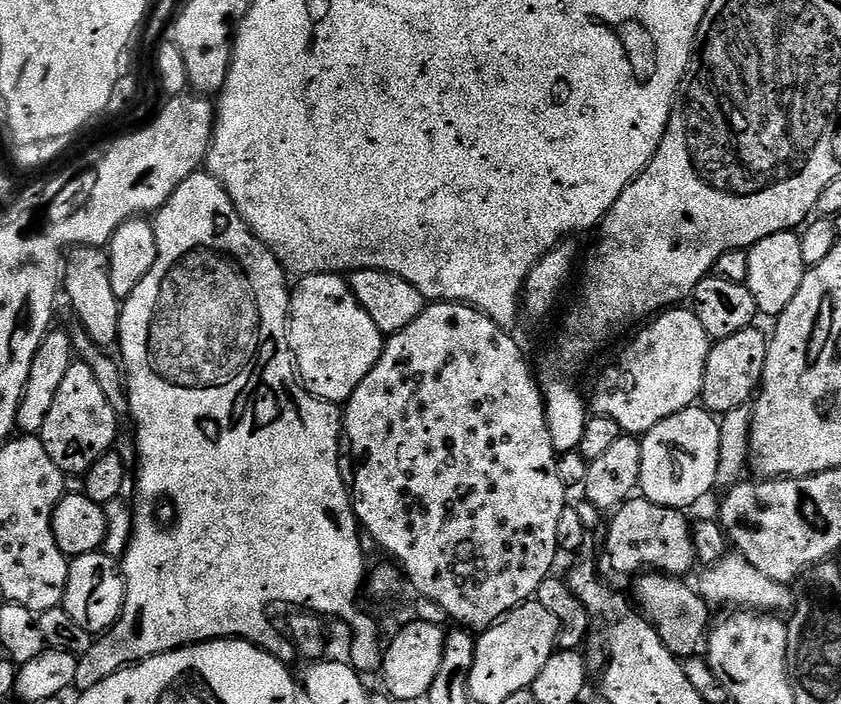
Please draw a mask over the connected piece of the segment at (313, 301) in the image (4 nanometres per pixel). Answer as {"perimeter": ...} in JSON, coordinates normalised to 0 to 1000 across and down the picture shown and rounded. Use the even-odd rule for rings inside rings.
{"perimeter":[[[379,386],[376,392],[360,393],[356,402],[357,405],[353,409],[351,405],[346,411],[342,429],[342,484],[345,486],[347,510],[352,514],[352,526],[357,536],[357,543],[360,545],[361,553],[371,563],[377,563],[380,568],[389,568],[392,574],[408,575],[421,560],[421,554],[426,554],[426,543],[430,543],[430,537],[435,537],[435,531],[440,531],[440,526],[445,526],[449,509],[457,501],[457,490],[459,487],[458,473],[452,472],[445,457],[445,452],[440,452],[440,446],[435,446],[435,440],[430,440],[426,423],[419,416],[417,402],[408,391]]]}

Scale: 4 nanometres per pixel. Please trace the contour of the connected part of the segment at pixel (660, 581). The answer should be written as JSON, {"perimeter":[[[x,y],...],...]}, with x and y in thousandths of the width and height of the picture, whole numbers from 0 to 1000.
{"perimeter":[[[772,813],[762,817],[755,825],[756,847],[754,845],[754,852],[760,868],[780,891],[787,912],[806,935],[823,932],[831,920],[834,925],[844,898],[842,854],[830,844],[824,831],[822,835],[820,831],[813,828],[818,827],[801,818],[791,818],[787,813]]]}

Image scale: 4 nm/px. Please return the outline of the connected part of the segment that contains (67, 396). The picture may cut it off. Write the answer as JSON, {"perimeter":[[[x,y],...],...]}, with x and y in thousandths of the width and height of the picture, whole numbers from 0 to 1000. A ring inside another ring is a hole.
{"perimeter":[[[87,514],[83,526],[78,526],[78,537],[74,537],[74,548],[69,548],[69,560],[64,560],[64,577],[59,577],[59,588],[55,588],[55,599],[45,618],[50,634],[55,634],[55,645],[64,651],[75,670],[99,673],[117,656],[117,651],[134,641],[138,595],[140,587],[126,560],[121,560],[121,548],[117,548],[108,520]]]}

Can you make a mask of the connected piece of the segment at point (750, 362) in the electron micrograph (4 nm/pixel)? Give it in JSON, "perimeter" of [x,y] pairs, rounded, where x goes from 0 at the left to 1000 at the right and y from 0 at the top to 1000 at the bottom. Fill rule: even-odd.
{"perimeter":[[[895,463],[878,474],[868,474],[868,480],[853,483],[843,493],[835,558],[836,578],[843,585],[870,585],[900,561],[911,526],[914,484],[914,479],[907,477],[901,467],[902,464]]]}

